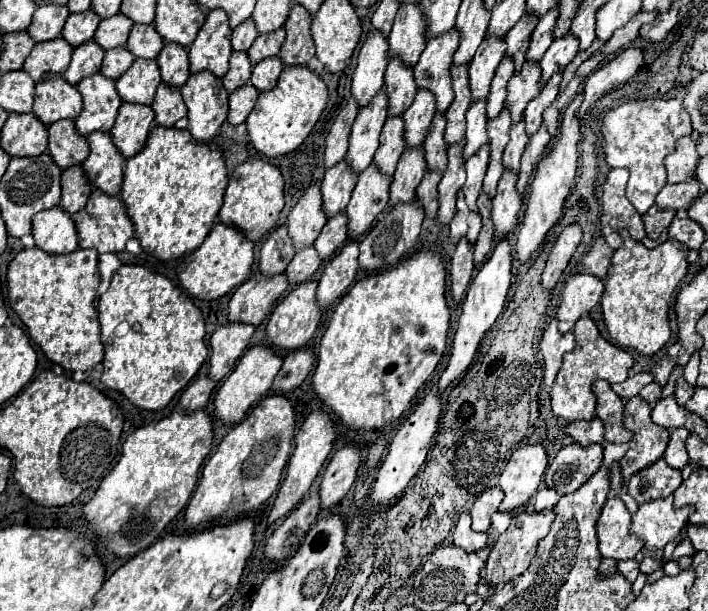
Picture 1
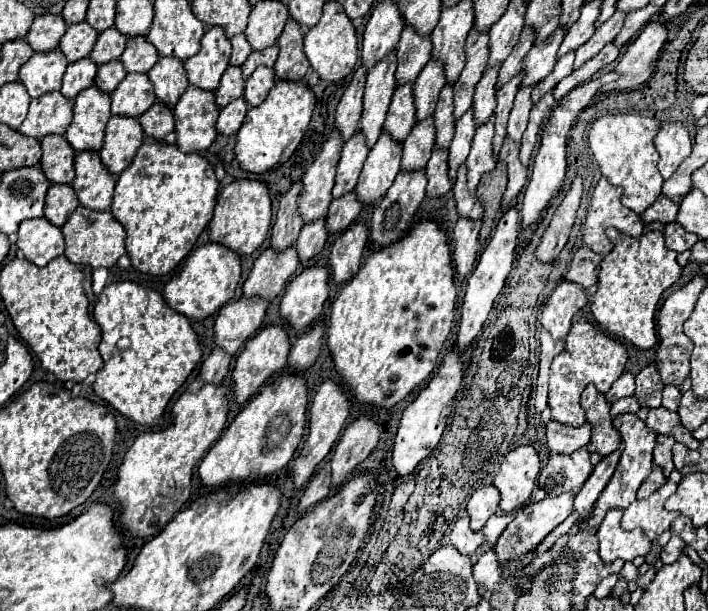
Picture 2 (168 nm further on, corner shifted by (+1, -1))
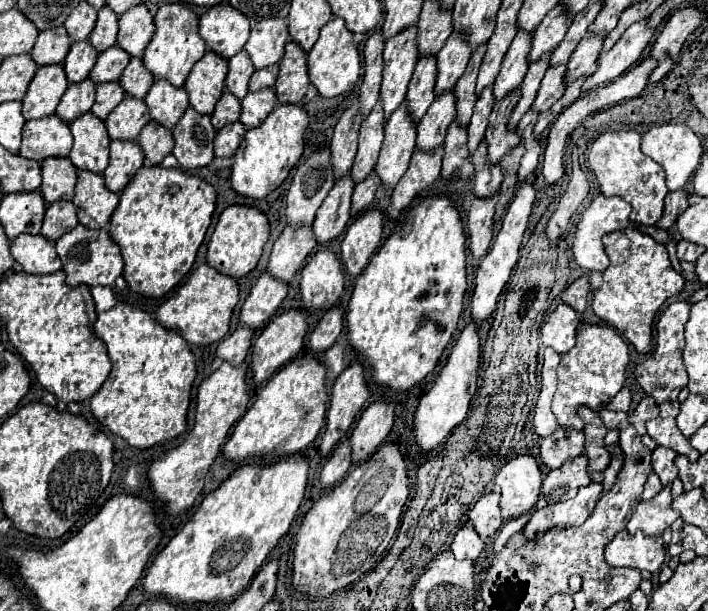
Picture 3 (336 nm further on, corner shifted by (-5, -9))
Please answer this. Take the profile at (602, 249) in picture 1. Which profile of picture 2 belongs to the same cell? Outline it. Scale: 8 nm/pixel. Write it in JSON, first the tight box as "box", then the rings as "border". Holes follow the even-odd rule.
{"box":[566,247,600,289],"border":[[[580,247],[570,263],[570,271],[566,273],[566,281],[580,285],[582,289],[590,289],[598,281],[600,269],[600,255],[592,253],[588,247]]]}

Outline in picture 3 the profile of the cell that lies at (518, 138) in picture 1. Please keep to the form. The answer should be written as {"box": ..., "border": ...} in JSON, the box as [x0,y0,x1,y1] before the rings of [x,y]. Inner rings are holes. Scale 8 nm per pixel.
{"box":[532,65,564,113],"border":[[[560,65],[558,69],[548,69],[544,79],[542,79],[542,85],[538,89],[538,95],[532,103],[532,111],[536,113],[544,113],[548,111],[564,93],[564,87],[562,87],[562,73],[564,73],[564,67]]]}

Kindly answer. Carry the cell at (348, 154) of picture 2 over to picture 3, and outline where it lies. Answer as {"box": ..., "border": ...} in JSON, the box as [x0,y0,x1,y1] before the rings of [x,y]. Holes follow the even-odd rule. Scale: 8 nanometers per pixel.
{"box":[350,105,384,183],"border":[[[376,105],[376,109],[362,121],[360,127],[360,137],[358,137],[358,153],[350,171],[350,177],[354,183],[364,181],[378,159],[378,151],[382,145],[382,137],[384,137],[384,123],[382,123],[382,109],[380,105]]]}

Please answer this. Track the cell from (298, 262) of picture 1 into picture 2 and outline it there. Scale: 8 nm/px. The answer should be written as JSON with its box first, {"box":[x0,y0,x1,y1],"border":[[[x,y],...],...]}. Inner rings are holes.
{"box":[296,217,328,261],"border":[[[320,217],[320,221],[312,221],[312,225],[304,225],[296,241],[300,261],[310,261],[316,253],[320,253],[326,239],[328,239],[326,217]]]}

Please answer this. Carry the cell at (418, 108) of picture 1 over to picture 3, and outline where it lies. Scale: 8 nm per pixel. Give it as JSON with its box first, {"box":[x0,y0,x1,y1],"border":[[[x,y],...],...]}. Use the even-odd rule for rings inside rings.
{"box":[434,37,470,95],"border":[[[448,37],[446,45],[438,51],[436,55],[436,87],[434,87],[434,95],[442,95],[454,89],[456,81],[460,79],[460,75],[464,73],[466,65],[470,59],[470,49],[466,49],[466,45],[462,45],[462,37]]]}

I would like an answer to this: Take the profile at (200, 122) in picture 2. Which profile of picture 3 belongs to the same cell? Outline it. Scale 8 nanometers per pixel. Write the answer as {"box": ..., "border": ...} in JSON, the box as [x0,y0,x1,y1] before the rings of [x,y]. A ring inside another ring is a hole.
{"box":[172,107,216,169],"border":[[[188,107],[172,133],[176,139],[172,153],[182,169],[204,167],[214,159],[212,141],[216,131],[210,123],[210,115],[202,115],[194,107]]]}

